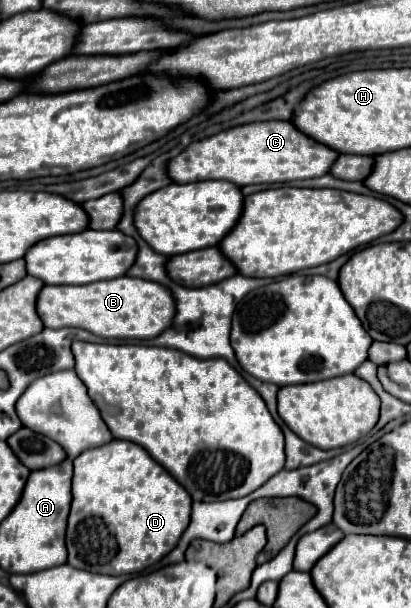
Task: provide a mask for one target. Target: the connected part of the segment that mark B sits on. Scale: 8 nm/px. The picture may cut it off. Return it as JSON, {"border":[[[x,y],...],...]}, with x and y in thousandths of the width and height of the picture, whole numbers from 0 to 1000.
{"border":[[[292,454],[204,470],[107,470],[88,490],[88,513],[112,539],[204,539],[248,556],[355,559],[384,553],[423,520],[418,487],[394,467]]]}

